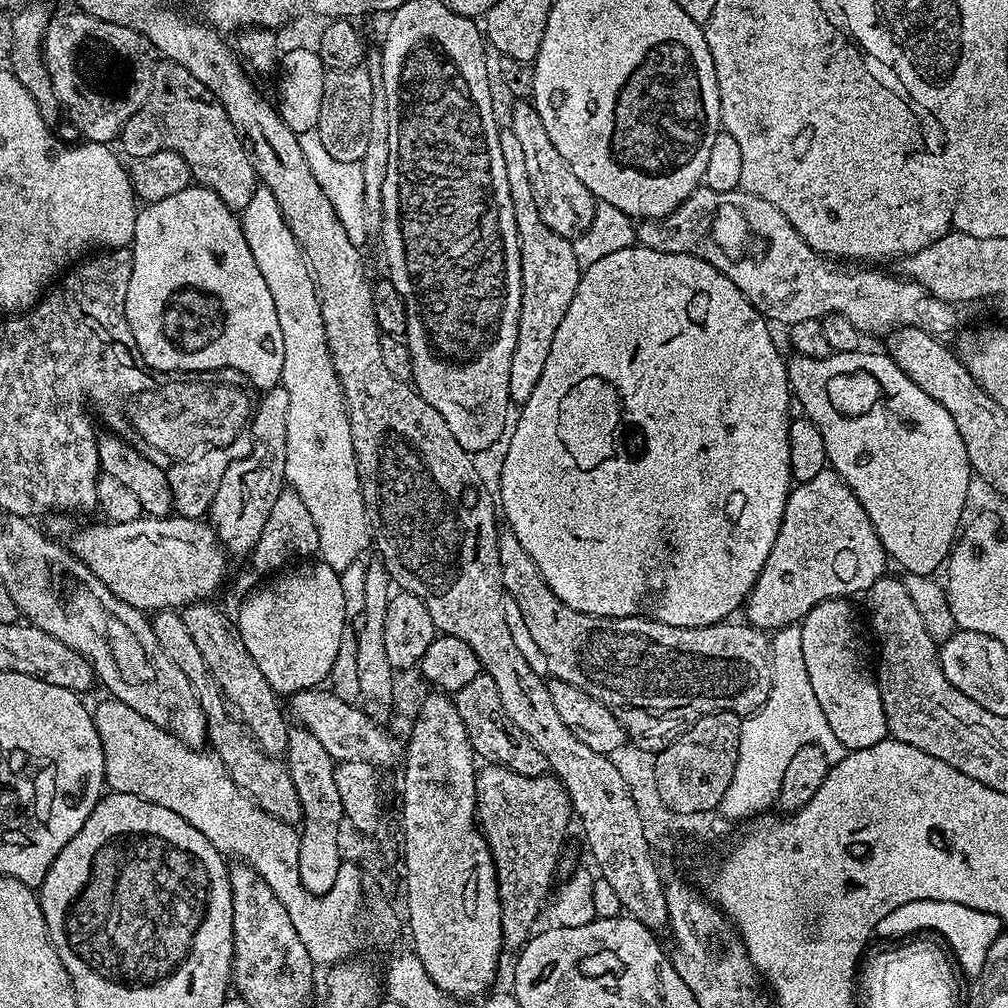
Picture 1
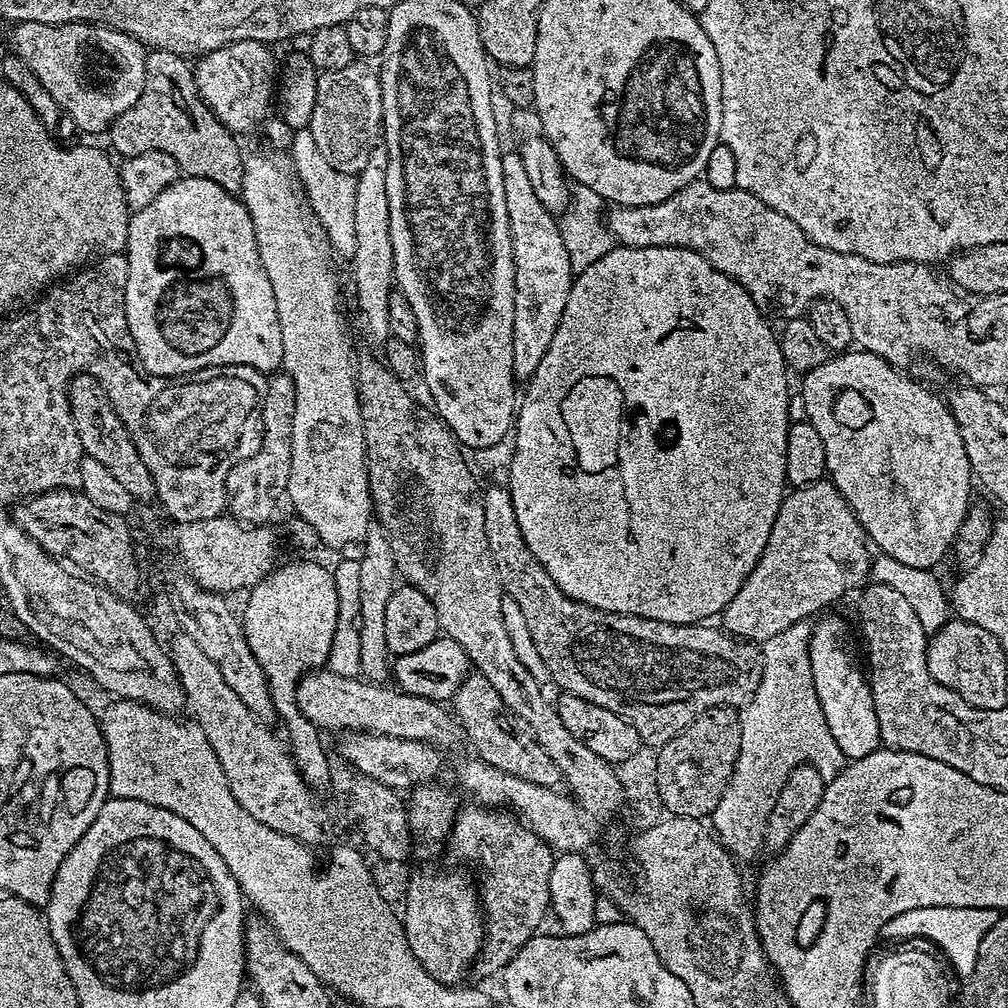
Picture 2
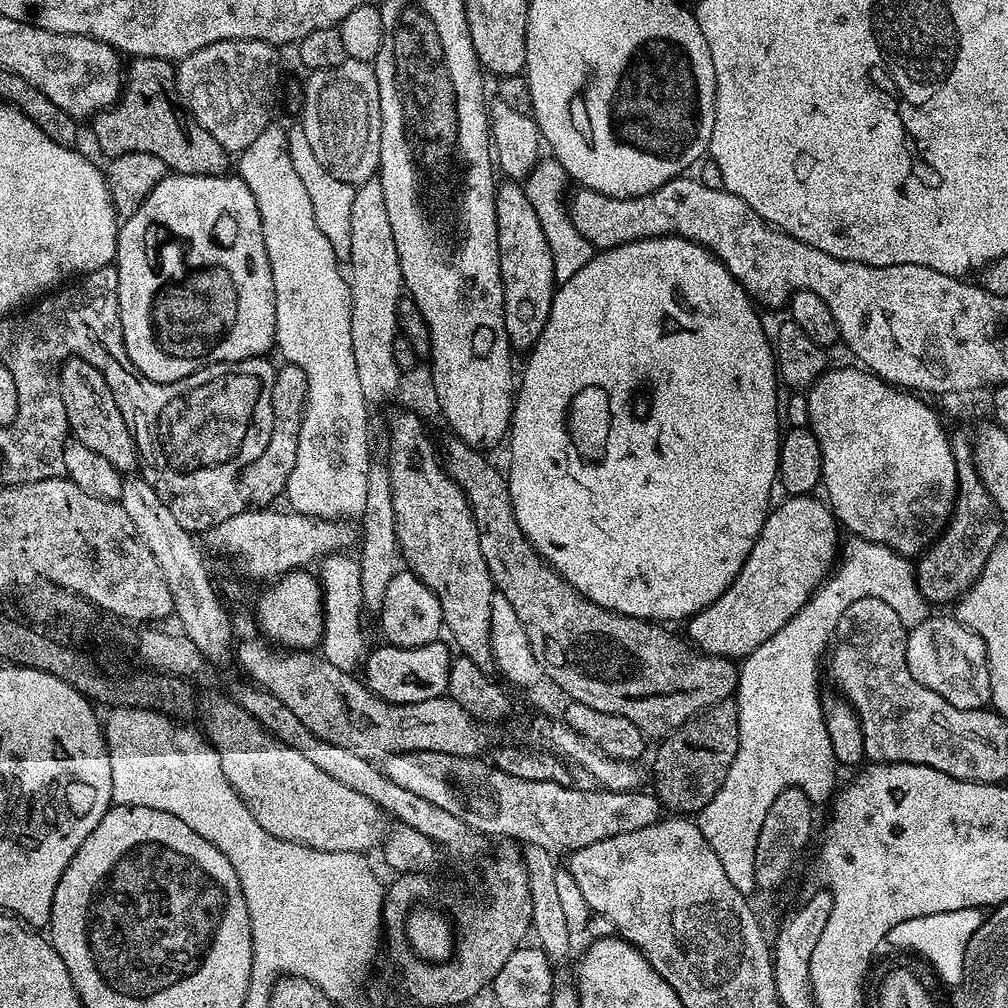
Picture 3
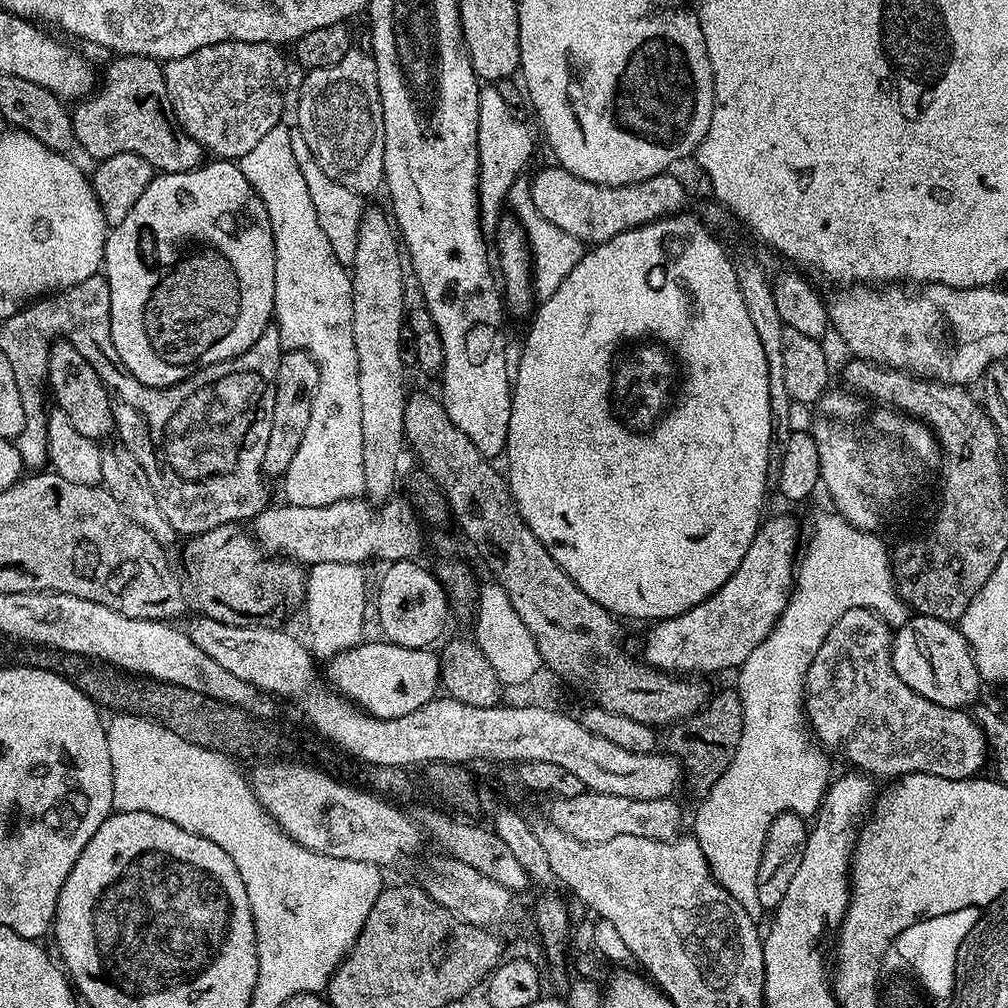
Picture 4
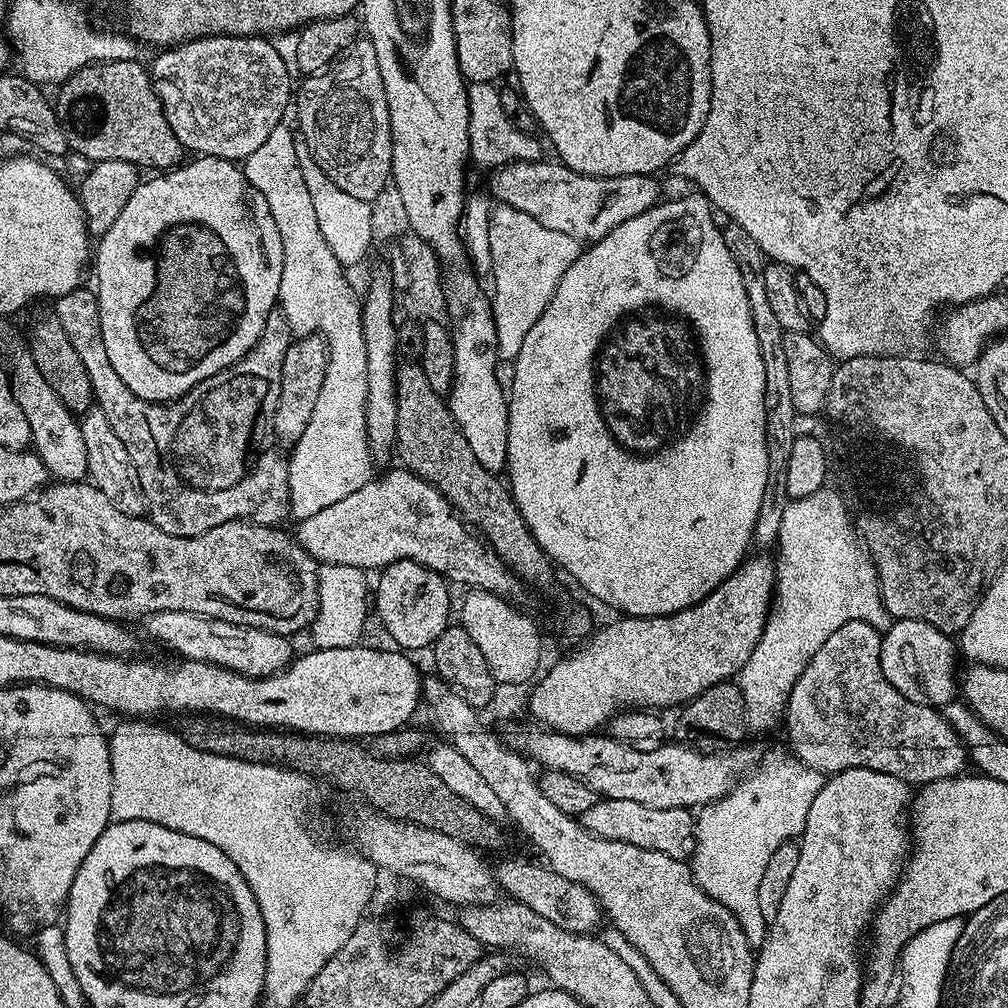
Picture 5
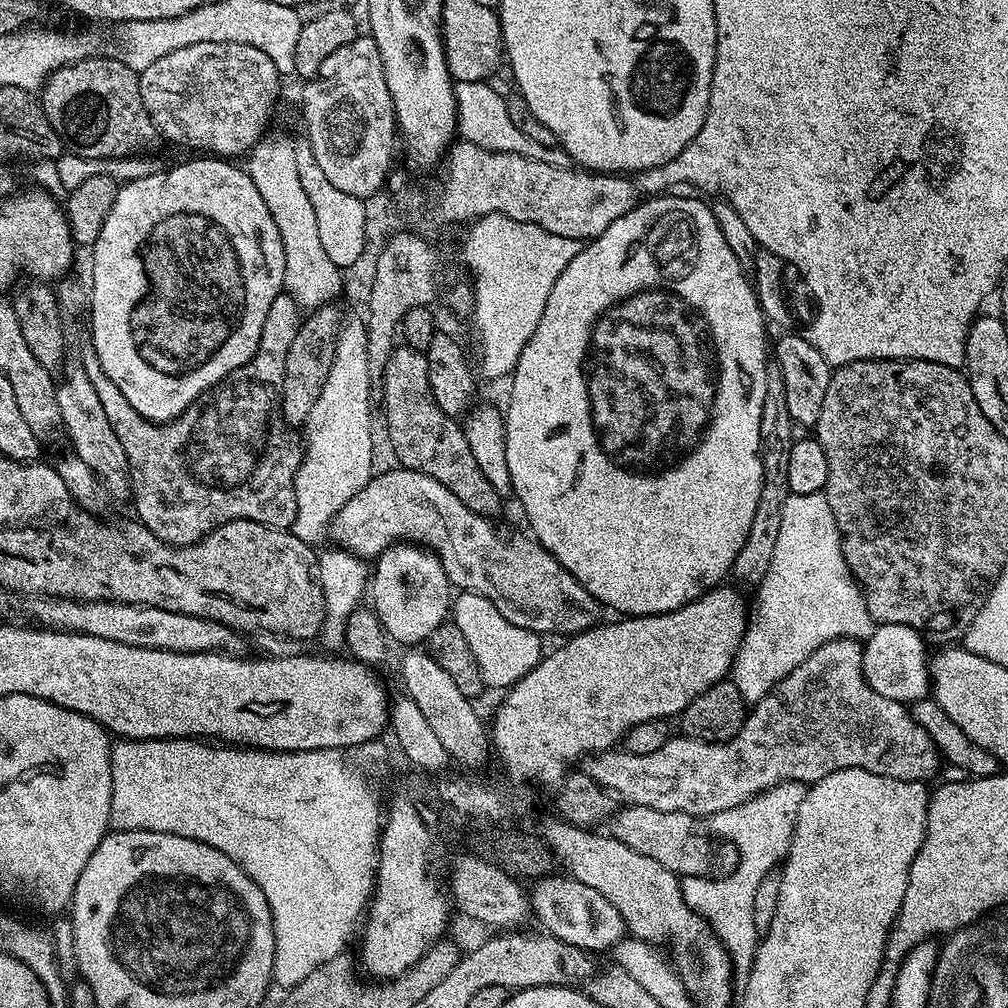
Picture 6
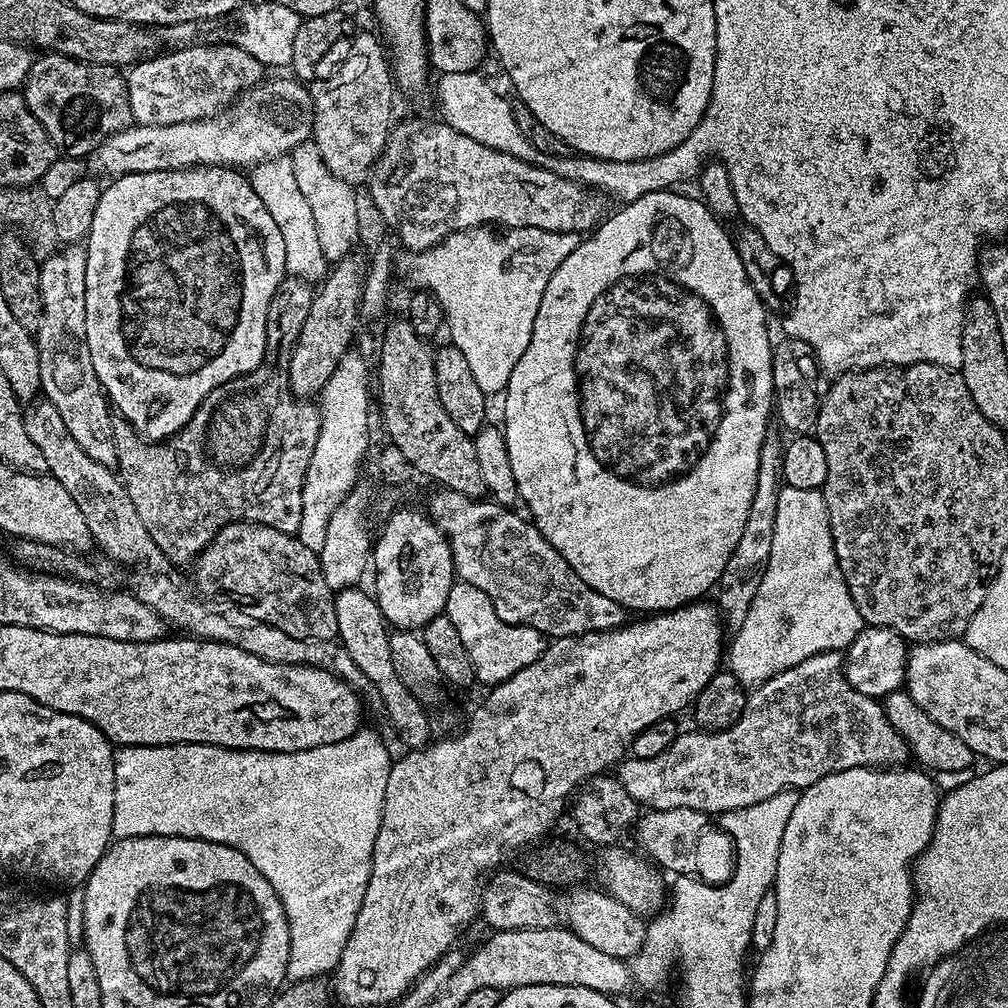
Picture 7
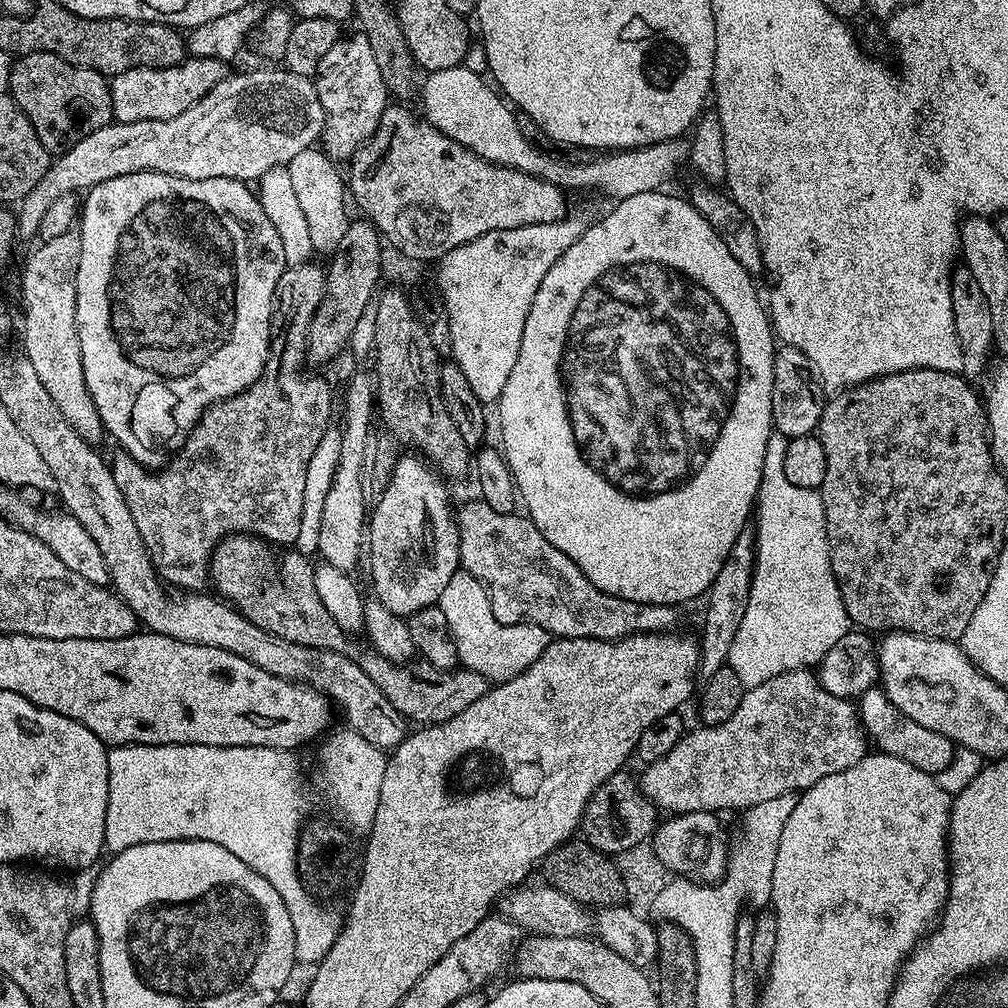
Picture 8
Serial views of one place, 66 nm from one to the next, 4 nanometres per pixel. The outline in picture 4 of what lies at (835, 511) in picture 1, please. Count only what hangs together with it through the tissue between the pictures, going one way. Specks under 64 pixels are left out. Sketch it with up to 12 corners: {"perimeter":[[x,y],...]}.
{"perimeter":[[761,523],[738,570],[658,620],[643,663],[739,669],[786,610],[802,544]]}

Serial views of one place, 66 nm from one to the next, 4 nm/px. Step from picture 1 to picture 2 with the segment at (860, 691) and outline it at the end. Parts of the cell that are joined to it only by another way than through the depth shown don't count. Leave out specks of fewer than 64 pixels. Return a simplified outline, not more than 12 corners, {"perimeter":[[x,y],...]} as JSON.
{"perimeter":[[840,616],[812,624],[810,674],[845,761],[881,747]]}

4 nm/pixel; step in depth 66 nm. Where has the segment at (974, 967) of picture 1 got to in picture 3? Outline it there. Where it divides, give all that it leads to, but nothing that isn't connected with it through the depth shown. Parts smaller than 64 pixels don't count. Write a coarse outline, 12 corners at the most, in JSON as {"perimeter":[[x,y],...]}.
{"perimeter":[[982,908],[898,922],[889,945],[917,952],[952,986],[964,981]]}

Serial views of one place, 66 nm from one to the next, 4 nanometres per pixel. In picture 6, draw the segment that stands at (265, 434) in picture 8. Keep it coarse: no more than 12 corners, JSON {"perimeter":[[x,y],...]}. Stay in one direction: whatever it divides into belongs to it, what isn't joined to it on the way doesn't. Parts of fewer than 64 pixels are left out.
{"perimeter":[[293,296],[254,358],[167,424],[111,413],[162,542],[291,529],[302,436],[281,417]]}

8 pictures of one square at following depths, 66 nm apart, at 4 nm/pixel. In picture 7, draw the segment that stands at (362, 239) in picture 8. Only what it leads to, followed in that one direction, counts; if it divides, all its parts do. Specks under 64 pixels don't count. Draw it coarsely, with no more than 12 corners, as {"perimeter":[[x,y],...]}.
{"perimeter":[[366,260],[331,265],[288,359],[296,399],[319,397],[362,324]]}

